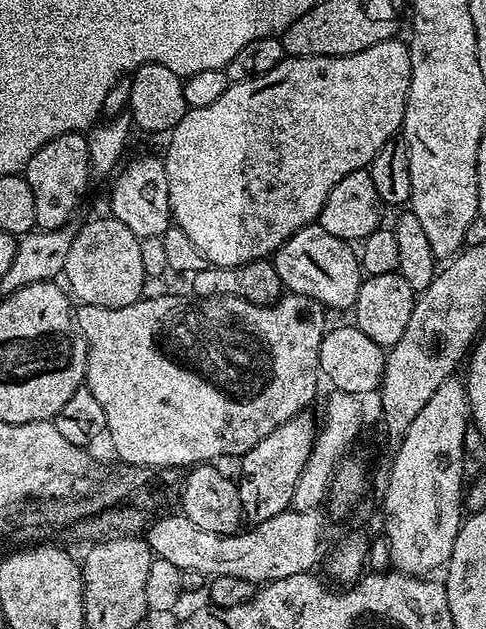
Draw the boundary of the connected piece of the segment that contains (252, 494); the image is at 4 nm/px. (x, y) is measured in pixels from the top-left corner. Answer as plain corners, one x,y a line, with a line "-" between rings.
303,413
272,429
264,441
241,456
242,476
237,476
236,482
242,514
251,524
268,521
268,517
276,517
291,506
292,493
296,493
296,481
304,473
304,465
308,465
315,434
315,416
313,419
310,413

